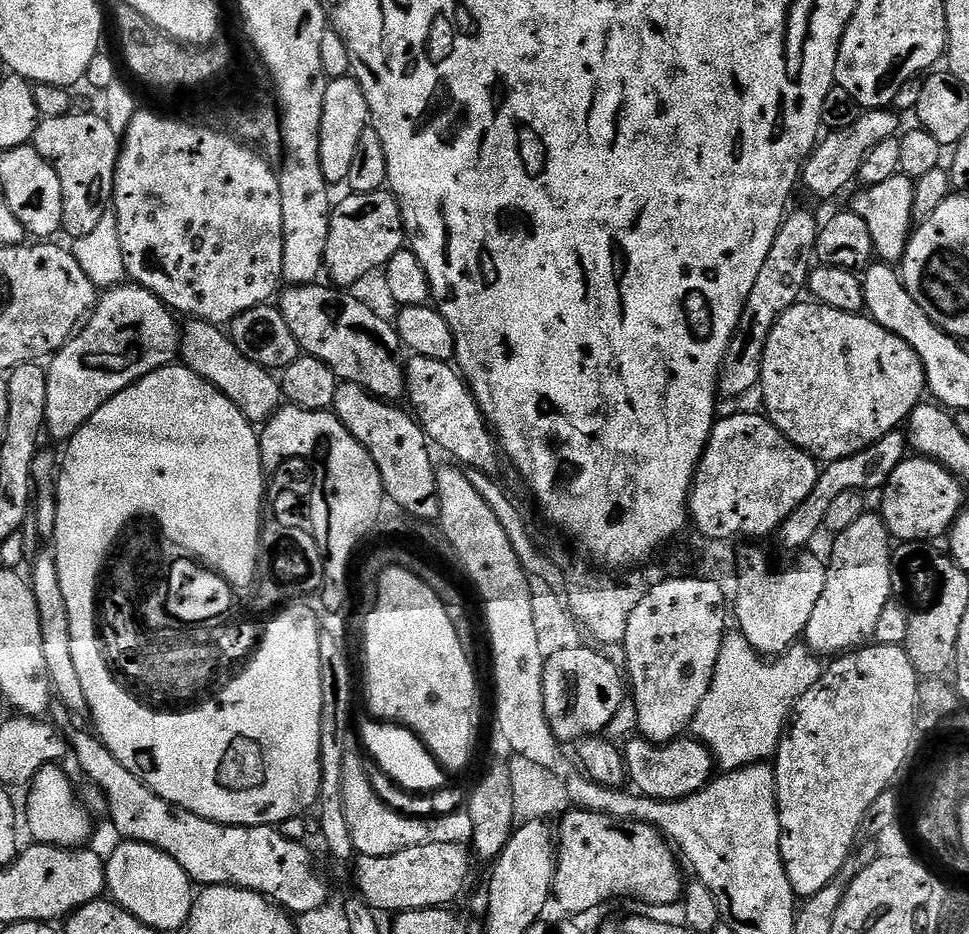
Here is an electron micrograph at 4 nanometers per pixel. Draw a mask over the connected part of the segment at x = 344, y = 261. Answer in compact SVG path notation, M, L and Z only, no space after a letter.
M391 191L348 194L348 197L341 204L337 203L332 210L330 234L326 238L324 272L335 287L341 290L351 289L351 284L358 283L374 270L383 269L405 242L401 210Z

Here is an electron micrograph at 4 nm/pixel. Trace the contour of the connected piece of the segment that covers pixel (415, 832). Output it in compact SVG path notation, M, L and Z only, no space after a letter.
M349 750L344 763L342 774L342 798L346 810L346 823L350 825L350 838L354 842L357 853L361 856L384 856L406 850L408 847L416 847L429 839L428 825L423 819L405 816L389 806L379 792L368 792L372 782L364 784L364 779L369 776L360 776L362 764L356 768L356 759L361 753Z

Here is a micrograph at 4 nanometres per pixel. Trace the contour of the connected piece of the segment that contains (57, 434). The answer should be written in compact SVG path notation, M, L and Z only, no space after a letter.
M131 282L109 287L105 292L79 331L56 351L50 360L52 365L46 368L44 426L48 436L61 442L71 440L114 394L146 374L169 367L180 355L181 325L176 325L172 309L154 293Z

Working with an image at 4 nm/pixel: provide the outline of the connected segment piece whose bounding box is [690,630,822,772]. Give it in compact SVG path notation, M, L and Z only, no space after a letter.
M725 631L716 673L698 714L694 714L691 735L712 751L715 763L721 764L724 772L771 761L790 723L792 709L818 682L821 671L821 657L803 642L775 658L765 658L754 651L740 631Z

